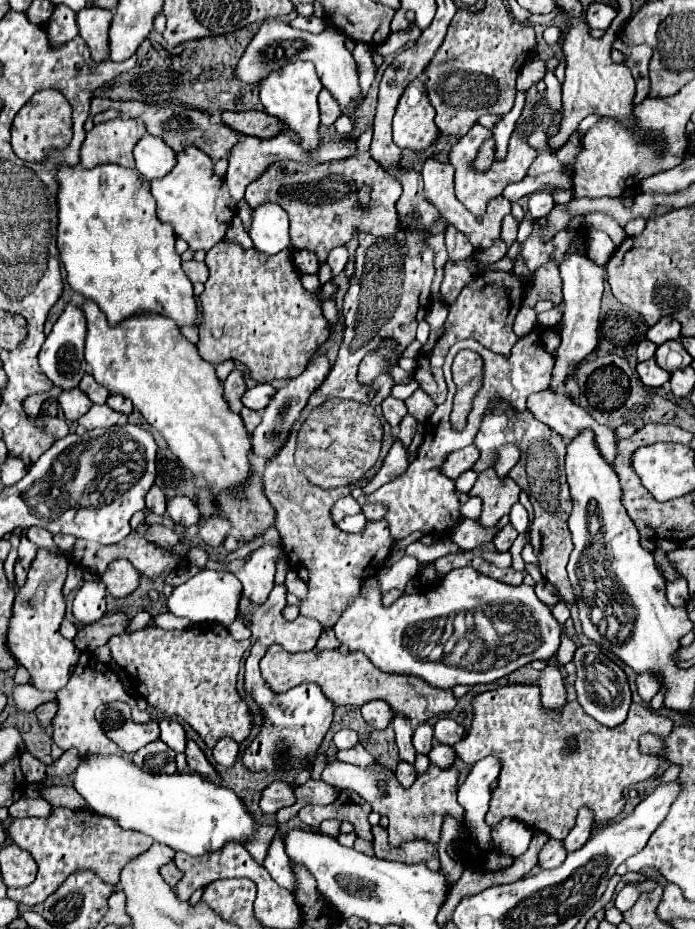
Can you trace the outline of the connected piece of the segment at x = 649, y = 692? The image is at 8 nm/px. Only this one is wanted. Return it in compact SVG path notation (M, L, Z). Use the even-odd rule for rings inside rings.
M638 674L636 686L638 686L638 694L642 696L644 704L648 704L648 702L658 694L658 690L660 690L660 684L658 684L656 678L650 676L650 674Z

